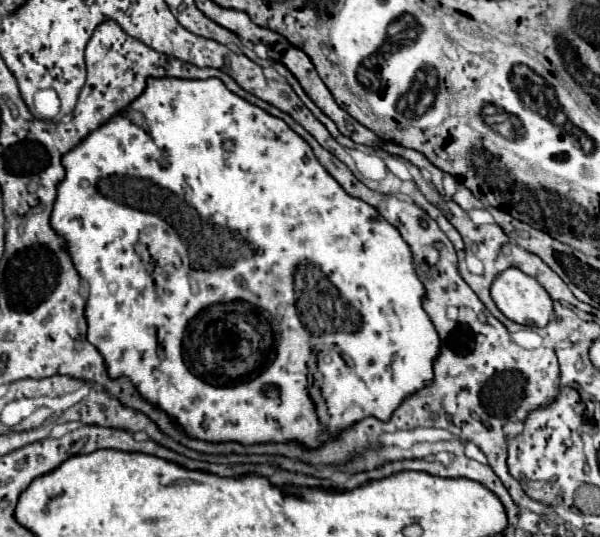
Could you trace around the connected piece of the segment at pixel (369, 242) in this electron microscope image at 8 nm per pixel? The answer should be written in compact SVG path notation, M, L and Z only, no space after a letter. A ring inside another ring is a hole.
M171 77L149 79L145 93L139 99L135 99L131 107L125 109L125 113L115 115L111 121L101 125L87 139L83 139L83 143L79 143L73 151L69 151L63 157L63 167L67 175L57 187L57 201L53 207L51 225L59 235L65 237L75 269L91 287L85 309L89 323L87 339L103 355L109 375L119 375L119 377L125 375L133 379L141 395L147 395L151 403L159 405L171 417L175 417L187 435L197 439L211 439L215 443L239 441L243 445L269 443L269 441L283 443L297 439L307 447L317 447L323 441L335 437L341 429L349 427L351 423L365 419L367 415L375 415L387 421L391 417L391 411L395 411L395 407L399 407L399 403L407 395L411 395L415 387L423 387L423 383L431 383L433 359L439 353L439 335L431 319L427 319L427 313L423 311L421 305L423 283L415 275L411 251L407 243L403 243L399 231L395 231L395 227L391 227L389 223L383 223L383 217L371 205L363 203L361 199L349 197L339 187L339 183L335 183L335 179L327 175L325 167L315 159L311 147L307 147L307 143L303 143L303 139L283 119L273 117L267 111L259 109L257 105L251 105L249 101L241 99L239 95L229 91L221 79L205 79L205 81L187 81L187 79L171 79ZM225 141L231 141L233 149L225 149L223 147ZM143 253L147 255L147 259L155 257L155 265L159 255L161 265L157 265L153 279L151 273L147 271ZM189 277L193 277L197 285L203 285L195 295L189 289ZM159 285L167 285L167 289L159 291ZM309 363L315 365L313 385L319 387L321 397L325 401L327 413L331 417L331 433L321 423L317 423L319 417L315 411L315 403L311 401L307 391Z

